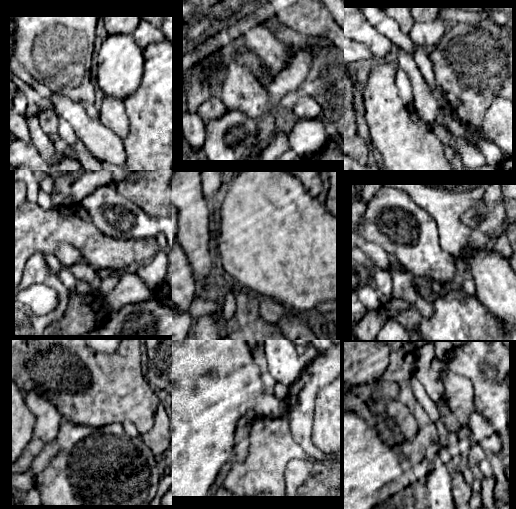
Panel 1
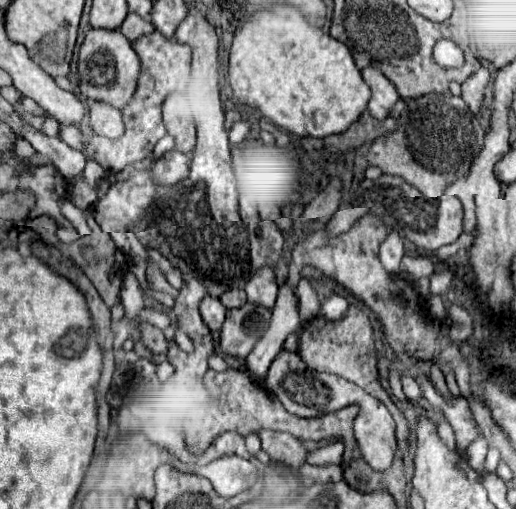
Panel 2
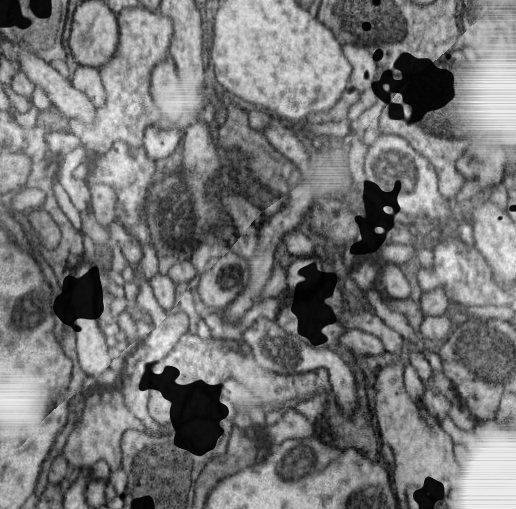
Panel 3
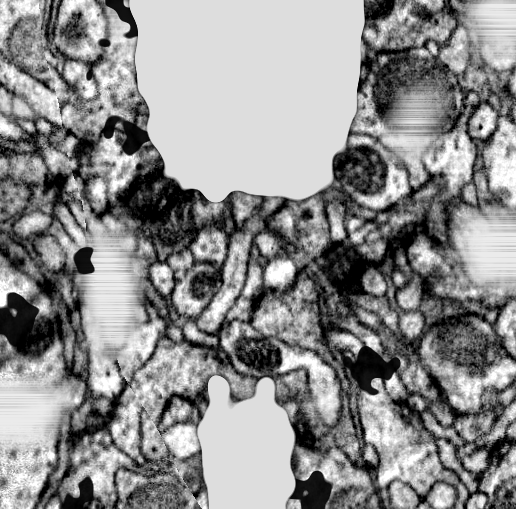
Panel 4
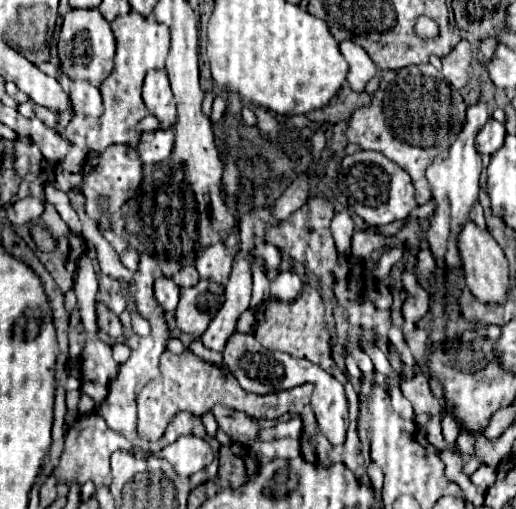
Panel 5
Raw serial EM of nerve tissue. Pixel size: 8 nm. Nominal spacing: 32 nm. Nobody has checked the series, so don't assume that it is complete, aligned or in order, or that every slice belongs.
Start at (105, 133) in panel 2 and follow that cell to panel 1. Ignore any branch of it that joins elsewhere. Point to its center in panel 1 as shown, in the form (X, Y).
(113, 114)

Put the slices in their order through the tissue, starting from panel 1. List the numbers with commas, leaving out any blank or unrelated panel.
1, 3, 4, 5, 2

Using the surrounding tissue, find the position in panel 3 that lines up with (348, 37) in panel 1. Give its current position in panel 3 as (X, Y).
(357, 331)

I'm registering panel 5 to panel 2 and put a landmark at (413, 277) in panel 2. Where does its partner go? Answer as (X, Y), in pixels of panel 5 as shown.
(365, 252)

